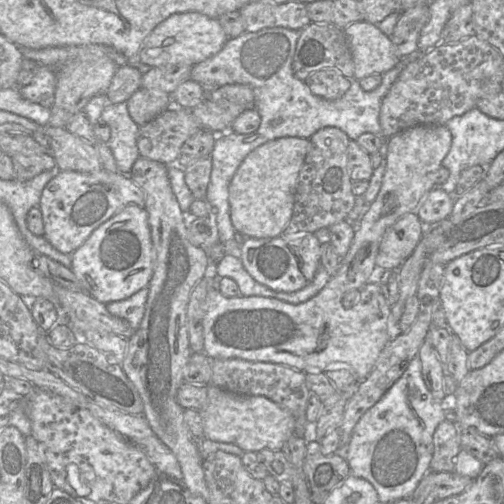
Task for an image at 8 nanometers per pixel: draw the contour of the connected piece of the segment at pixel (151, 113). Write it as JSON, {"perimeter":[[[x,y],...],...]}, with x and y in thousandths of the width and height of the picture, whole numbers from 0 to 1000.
{"perimeter":[[[278,173],[254,196],[258,232],[276,248],[288,248],[333,218],[337,187]]]}

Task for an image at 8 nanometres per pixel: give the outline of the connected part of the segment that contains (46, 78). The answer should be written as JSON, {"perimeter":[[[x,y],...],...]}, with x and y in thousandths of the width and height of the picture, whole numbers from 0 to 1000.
{"perimeter":[[[77,129],[65,159],[56,169],[38,173],[36,181],[48,194],[101,216],[109,175],[109,143],[97,133]]]}

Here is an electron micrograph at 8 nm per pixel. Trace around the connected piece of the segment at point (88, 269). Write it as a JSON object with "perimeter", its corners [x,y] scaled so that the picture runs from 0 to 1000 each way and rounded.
{"perimeter":[[[256,405],[190,452],[143,504],[141,536],[167,579],[214,603],[256,591],[296,565],[306,538],[306,494],[294,423]]]}

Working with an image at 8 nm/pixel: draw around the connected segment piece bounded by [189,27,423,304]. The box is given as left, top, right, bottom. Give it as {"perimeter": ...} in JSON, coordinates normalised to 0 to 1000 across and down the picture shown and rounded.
{"perimeter":[[[560,54],[526,56],[510,63],[484,63],[466,75],[454,75],[442,95],[423,113],[381,133],[377,155],[413,181],[454,167],[482,167],[504,181],[506,214],[518,230],[512,258],[498,266],[462,264],[427,278],[421,300],[421,341],[409,383],[411,407],[431,415],[429,446],[437,480],[448,506],[429,524],[435,550],[462,554],[480,587],[522,587],[548,591],[571,601],[593,603],[631,583],[657,552],[635,526],[621,556],[603,571],[583,579],[552,579],[510,560],[486,534],[478,518],[478,488],[466,474],[468,456],[456,427],[454,369],[470,335],[488,310],[522,286],[563,272],[615,276],[631,258],[667,252],[687,264],[694,278],[706,280],[720,264],[738,264],[768,284],[752,244],[752,226],[760,194],[808,127],[839,109],[823,101],[794,117],[774,141],[758,147],[752,173],[740,181],[722,181],[712,163],[696,159],[690,181],[673,196],[655,200],[623,188],[607,165],[591,157],[581,143],[581,115],[595,62]]]}

